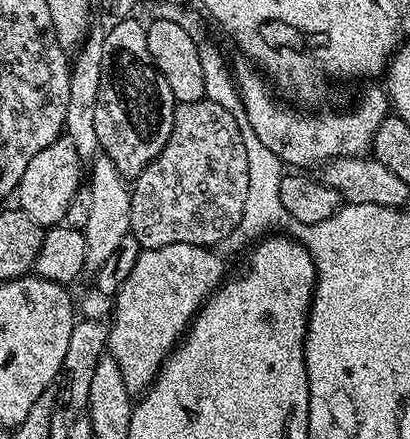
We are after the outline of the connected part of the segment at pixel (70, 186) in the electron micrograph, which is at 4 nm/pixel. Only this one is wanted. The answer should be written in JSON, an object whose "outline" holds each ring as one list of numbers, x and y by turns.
{"outline":[[66,134,58,140,49,142,45,150,37,150,36,156,25,166,25,174,21,174,21,182,17,189,18,207,23,209,33,222,44,226,63,224,65,210,69,210,69,202,73,202,73,194,81,187,81,179,85,176,85,168,77,154,77,146,73,146]]}

